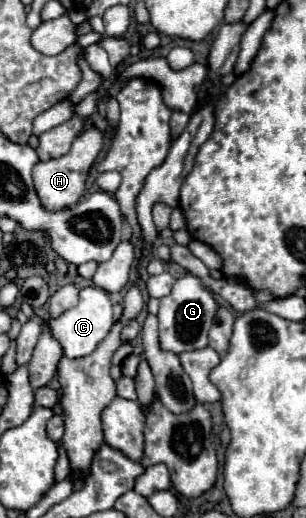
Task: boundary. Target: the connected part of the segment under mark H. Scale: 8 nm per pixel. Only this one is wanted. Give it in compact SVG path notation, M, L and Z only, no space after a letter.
M96 127L84 129L72 143L72 149L60 157L60 159L50 159L48 163L38 163L32 171L36 195L46 211L60 211L64 207L72 207L78 203L78 199L84 193L84 183L88 177L88 171L92 163L96 161L98 153L102 149L102 133Z

